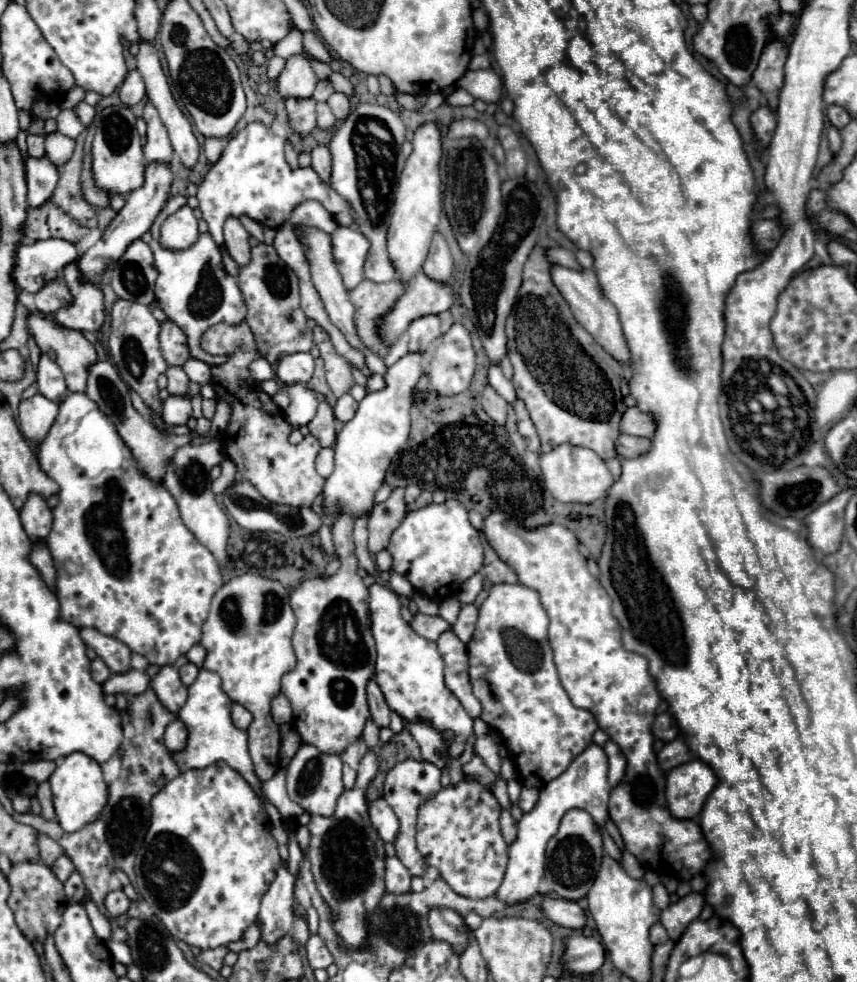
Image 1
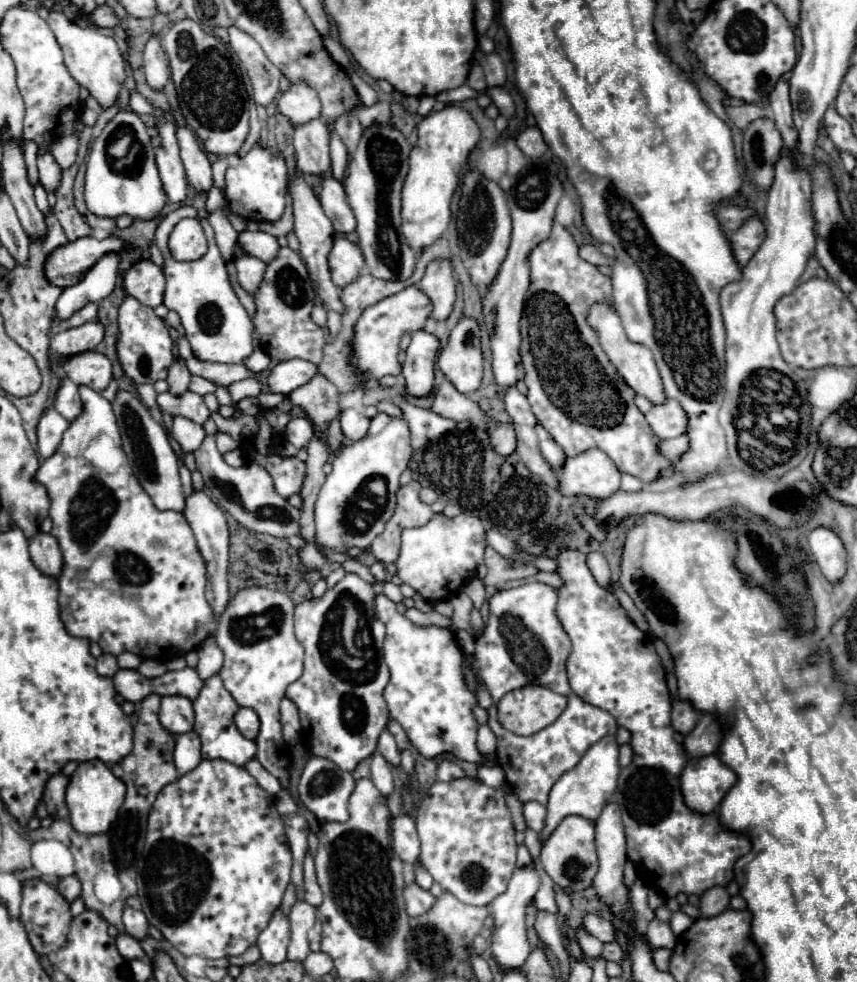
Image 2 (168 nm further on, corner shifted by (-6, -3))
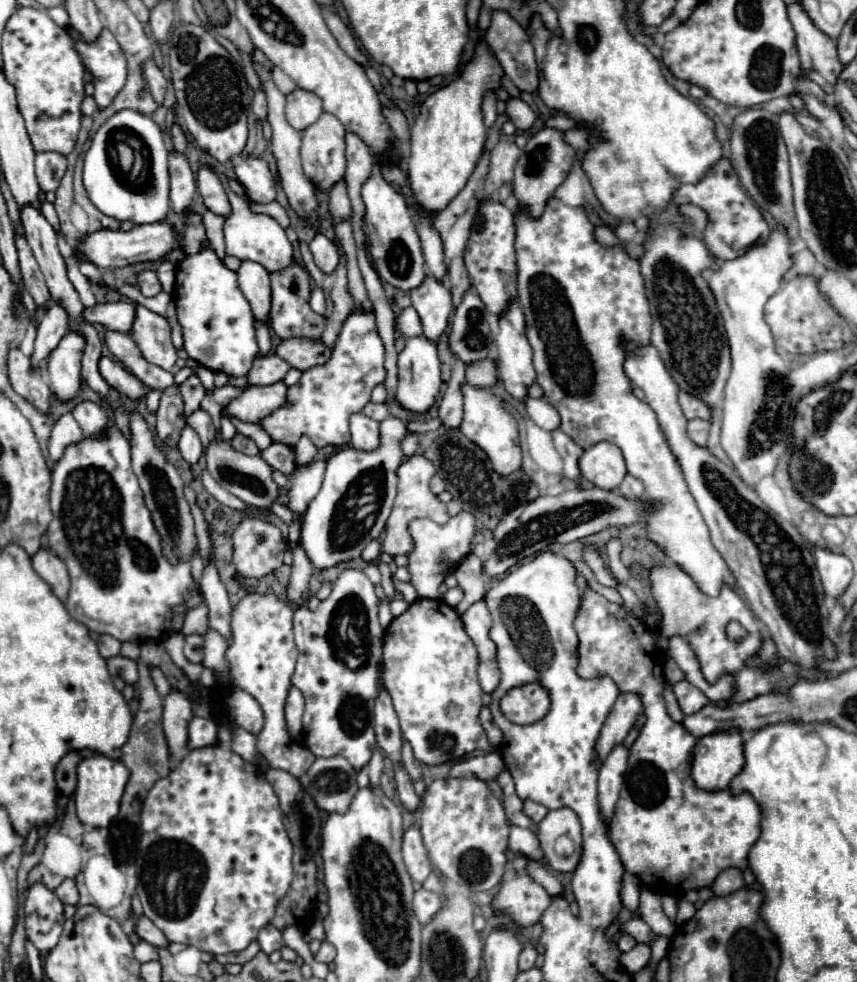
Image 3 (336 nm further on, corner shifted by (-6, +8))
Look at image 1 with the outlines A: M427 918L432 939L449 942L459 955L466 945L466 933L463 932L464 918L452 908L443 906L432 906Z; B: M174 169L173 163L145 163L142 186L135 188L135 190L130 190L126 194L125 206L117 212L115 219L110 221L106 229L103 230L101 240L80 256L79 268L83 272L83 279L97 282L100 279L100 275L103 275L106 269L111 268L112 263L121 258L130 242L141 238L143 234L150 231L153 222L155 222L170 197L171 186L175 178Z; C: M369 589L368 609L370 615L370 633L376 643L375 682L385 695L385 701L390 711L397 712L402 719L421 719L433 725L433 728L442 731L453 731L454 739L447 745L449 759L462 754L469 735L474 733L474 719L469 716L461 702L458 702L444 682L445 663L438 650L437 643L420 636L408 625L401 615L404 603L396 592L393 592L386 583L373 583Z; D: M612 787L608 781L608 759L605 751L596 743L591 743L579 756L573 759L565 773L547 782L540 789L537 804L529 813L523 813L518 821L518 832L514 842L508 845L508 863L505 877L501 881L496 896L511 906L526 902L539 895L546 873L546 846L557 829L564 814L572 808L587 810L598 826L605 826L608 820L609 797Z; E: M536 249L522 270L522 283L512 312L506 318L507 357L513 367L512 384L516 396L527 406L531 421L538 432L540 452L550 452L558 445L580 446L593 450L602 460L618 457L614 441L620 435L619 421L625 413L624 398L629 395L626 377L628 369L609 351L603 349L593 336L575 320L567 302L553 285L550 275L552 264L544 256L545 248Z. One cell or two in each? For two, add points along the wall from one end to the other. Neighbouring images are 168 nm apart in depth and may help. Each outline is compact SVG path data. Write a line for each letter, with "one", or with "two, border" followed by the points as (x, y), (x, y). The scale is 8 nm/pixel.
A: one
B: one
C: one
D: one
E: one

